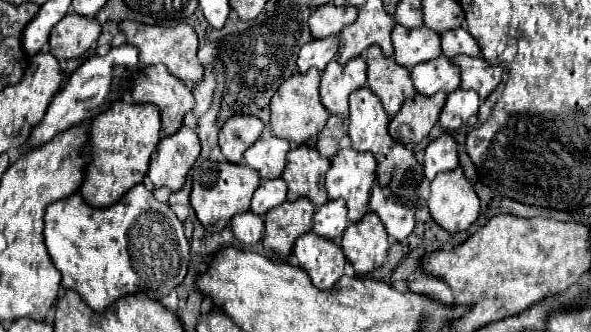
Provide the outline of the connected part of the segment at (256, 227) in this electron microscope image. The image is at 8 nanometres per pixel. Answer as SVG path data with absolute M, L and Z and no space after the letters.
M244 212L244 214L236 214L236 218L232 218L232 232L234 232L236 240L240 240L246 246L256 244L262 238L262 230L264 230L264 220L258 214Z

